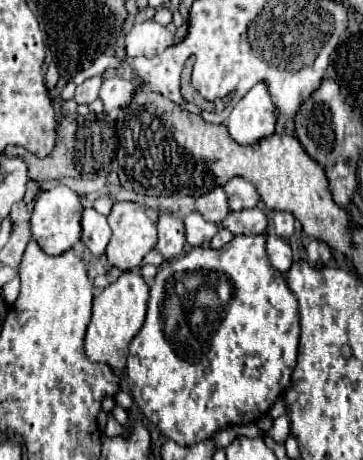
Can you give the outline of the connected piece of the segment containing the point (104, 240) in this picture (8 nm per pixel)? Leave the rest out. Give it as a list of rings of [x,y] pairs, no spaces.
[[[86,208],[82,214],[82,240],[96,258],[102,258],[110,242],[110,226],[106,216],[98,214],[94,208]]]

